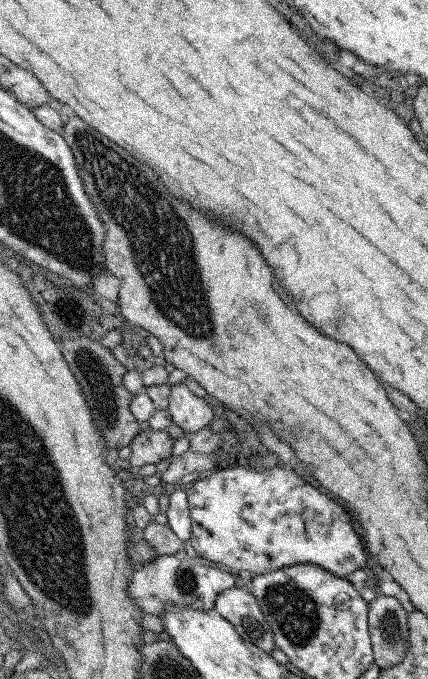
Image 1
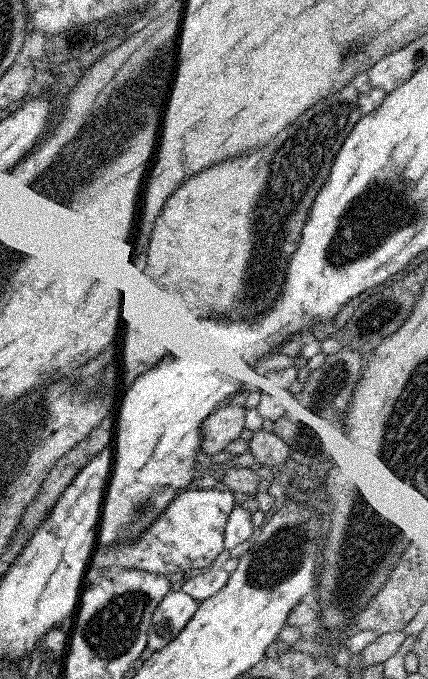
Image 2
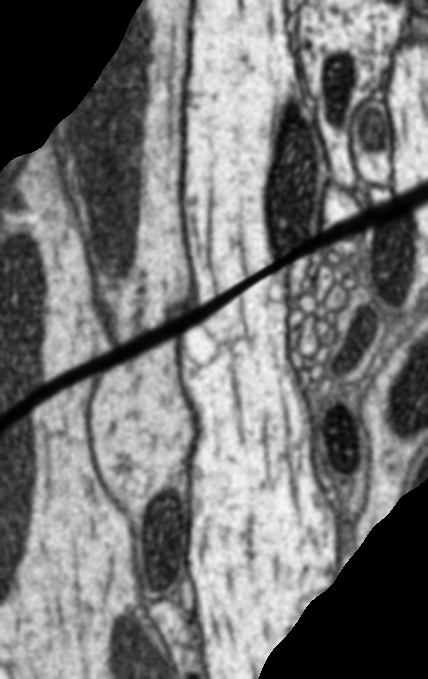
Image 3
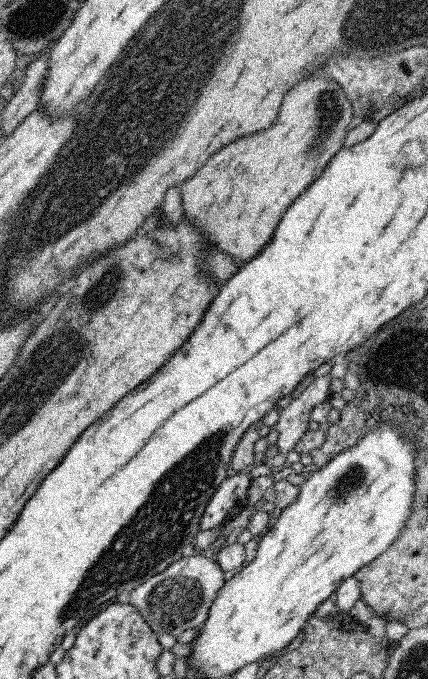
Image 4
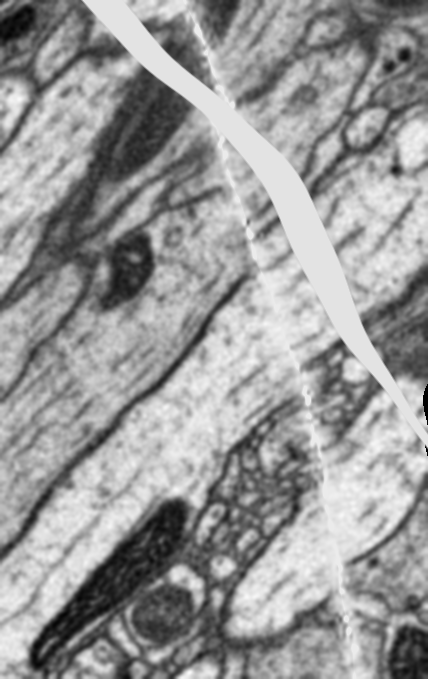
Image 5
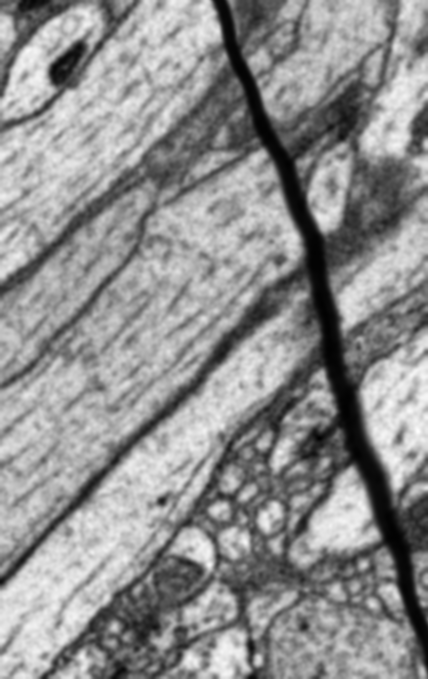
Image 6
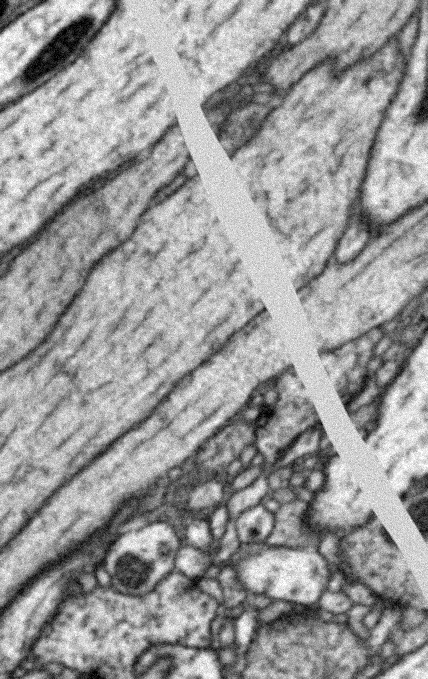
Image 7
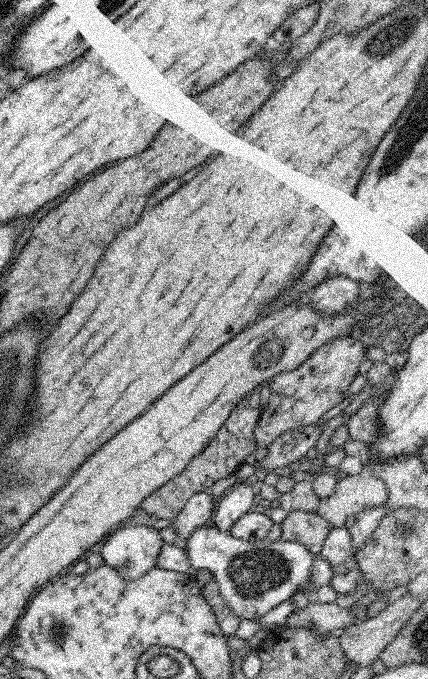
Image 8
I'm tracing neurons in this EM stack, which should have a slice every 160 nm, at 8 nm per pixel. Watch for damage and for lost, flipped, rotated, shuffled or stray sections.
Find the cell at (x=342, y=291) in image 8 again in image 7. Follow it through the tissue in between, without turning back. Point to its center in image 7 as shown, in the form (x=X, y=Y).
(x=357, y=236)

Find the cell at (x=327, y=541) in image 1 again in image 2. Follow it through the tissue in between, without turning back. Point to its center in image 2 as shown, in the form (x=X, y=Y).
(x=188, y=536)

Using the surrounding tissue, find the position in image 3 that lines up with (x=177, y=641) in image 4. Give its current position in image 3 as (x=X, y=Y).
(x=387, y=99)

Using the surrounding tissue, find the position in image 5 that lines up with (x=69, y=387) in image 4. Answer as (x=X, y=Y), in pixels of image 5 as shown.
(x=57, y=405)

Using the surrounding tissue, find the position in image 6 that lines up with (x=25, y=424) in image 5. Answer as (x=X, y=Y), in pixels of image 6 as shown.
(x=45, y=403)

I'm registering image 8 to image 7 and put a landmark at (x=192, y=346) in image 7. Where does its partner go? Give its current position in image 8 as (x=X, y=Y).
(x=195, y=347)

